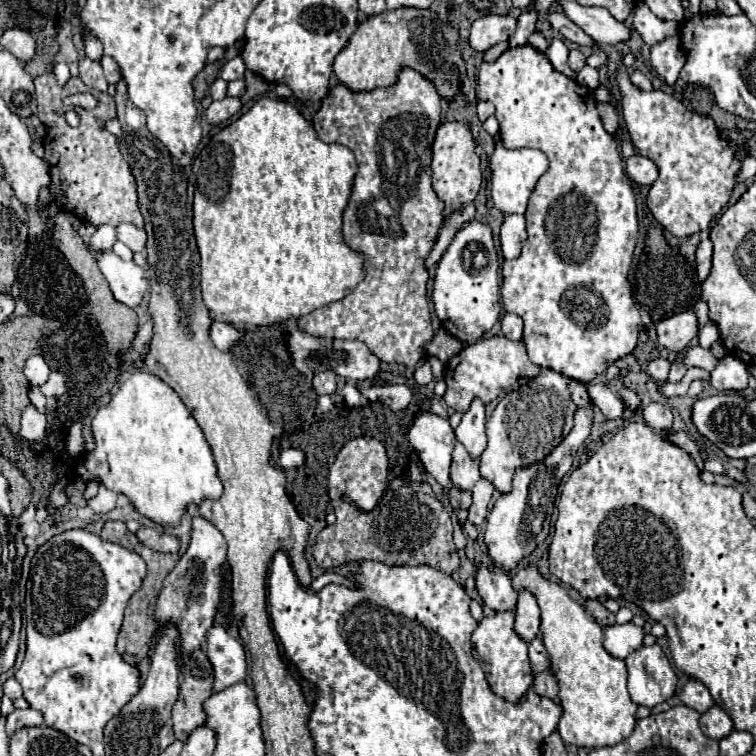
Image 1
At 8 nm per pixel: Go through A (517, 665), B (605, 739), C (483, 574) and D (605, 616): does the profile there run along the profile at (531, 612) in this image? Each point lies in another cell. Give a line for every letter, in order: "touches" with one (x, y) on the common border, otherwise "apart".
A: touches (515, 631)
B: touches (536, 603)
C: touches (516, 601)
D: apart

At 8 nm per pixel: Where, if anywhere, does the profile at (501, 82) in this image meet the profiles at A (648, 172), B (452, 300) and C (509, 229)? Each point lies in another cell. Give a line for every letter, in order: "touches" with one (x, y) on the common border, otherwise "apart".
A: touches (626, 172)
B: touches (499, 288)
C: touches (523, 243)

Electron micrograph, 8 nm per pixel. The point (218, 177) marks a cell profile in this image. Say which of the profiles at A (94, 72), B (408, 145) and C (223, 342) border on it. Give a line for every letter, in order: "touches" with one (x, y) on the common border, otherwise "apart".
A: apart
B: touches (342, 219)
C: touches (229, 323)

